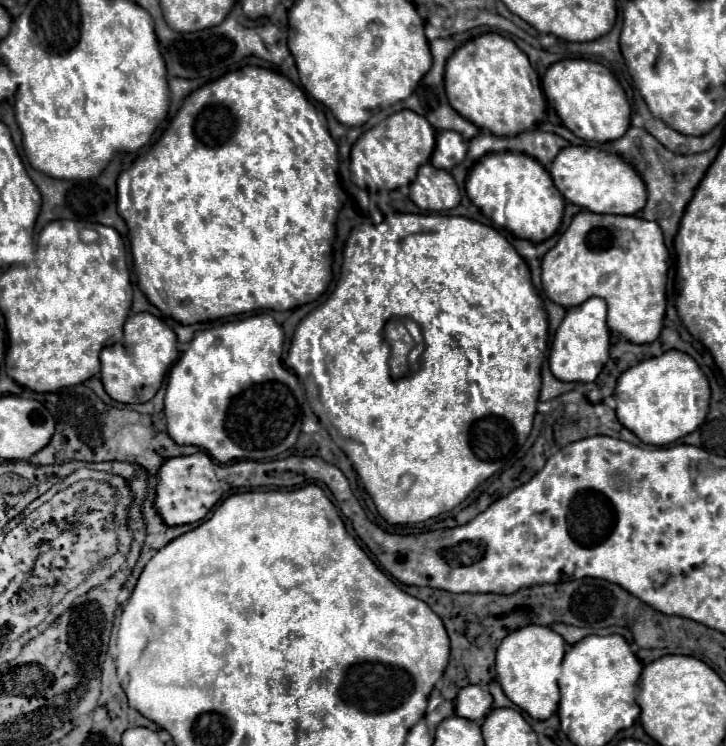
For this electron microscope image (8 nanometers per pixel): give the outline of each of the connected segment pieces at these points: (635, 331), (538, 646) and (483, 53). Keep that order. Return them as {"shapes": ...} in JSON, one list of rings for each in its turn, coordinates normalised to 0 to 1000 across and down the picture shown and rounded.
{"shapes":[[[[799,283],[782,310],[771,318],[763,334],[747,347],[747,382],[752,395],[774,409],[791,412],[810,398],[829,398],[835,403],[836,436],[843,446],[862,452],[871,460],[898,460],[909,452],[915,414],[917,414],[917,366],[920,366],[920,334],[915,328],[912,307],[901,296],[890,296],[873,288],[824,288]]],[[[725,838],[700,849],[686,865],[682,879],[685,912],[697,934],[725,953],[733,964],[769,961],[771,924],[769,910],[774,902],[774,881],[780,875],[780,862],[774,854],[749,838]]],[[[667,44],[631,63],[614,84],[614,127],[620,141],[645,162],[686,184],[736,173],[753,146],[744,105],[708,55]]]]}

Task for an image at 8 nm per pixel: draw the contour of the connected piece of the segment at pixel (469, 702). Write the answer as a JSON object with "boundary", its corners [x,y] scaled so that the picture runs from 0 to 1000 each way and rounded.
{"boundary":[[[642,918],[634,924],[628,934],[628,958],[647,964],[647,966],[661,966],[672,958],[678,950],[678,932],[658,921],[658,918]]]}

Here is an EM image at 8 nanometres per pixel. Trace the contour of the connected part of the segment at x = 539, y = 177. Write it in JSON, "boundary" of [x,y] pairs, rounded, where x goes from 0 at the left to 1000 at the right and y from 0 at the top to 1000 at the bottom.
{"boundary":[[[694,202],[667,208],[645,235],[642,259],[672,294],[733,326],[760,318],[769,310],[777,286],[777,264],[763,253],[760,237],[736,210],[722,205]]]}

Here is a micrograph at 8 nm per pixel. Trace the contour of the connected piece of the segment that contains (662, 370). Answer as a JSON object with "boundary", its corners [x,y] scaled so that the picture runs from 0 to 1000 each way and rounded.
{"boundary":[[[917,471],[854,503],[846,524],[851,564],[890,597],[917,597],[959,578],[975,554],[978,516],[961,487],[939,471]]]}

